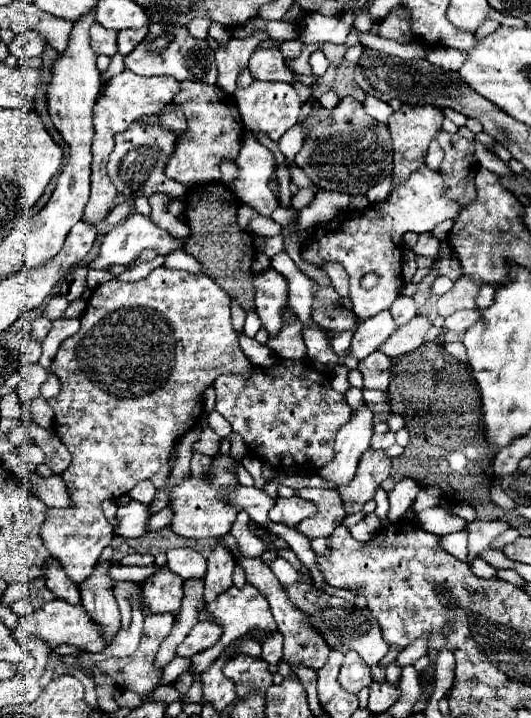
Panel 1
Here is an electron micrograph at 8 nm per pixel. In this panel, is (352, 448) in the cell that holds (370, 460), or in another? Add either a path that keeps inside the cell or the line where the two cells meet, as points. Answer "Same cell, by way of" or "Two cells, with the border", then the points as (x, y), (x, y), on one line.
Two cells, with the border (338, 486), (346, 485), (355, 476), (361, 455), (370, 448)

